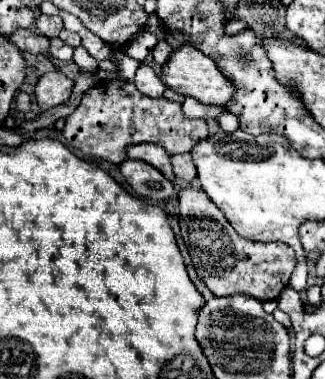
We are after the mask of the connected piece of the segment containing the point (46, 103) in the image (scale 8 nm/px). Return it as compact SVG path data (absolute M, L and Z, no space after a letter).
M60 71L46 73L36 85L36 99L42 111L48 111L60 103L66 103L72 93L72 79Z

